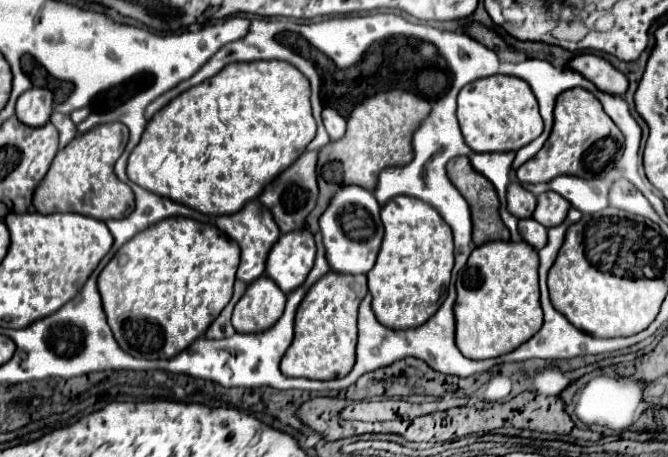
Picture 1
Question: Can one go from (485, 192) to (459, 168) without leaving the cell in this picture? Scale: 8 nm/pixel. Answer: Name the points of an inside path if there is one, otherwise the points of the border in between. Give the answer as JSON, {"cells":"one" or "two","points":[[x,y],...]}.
{"cells":"one","points":[[474,181]]}

